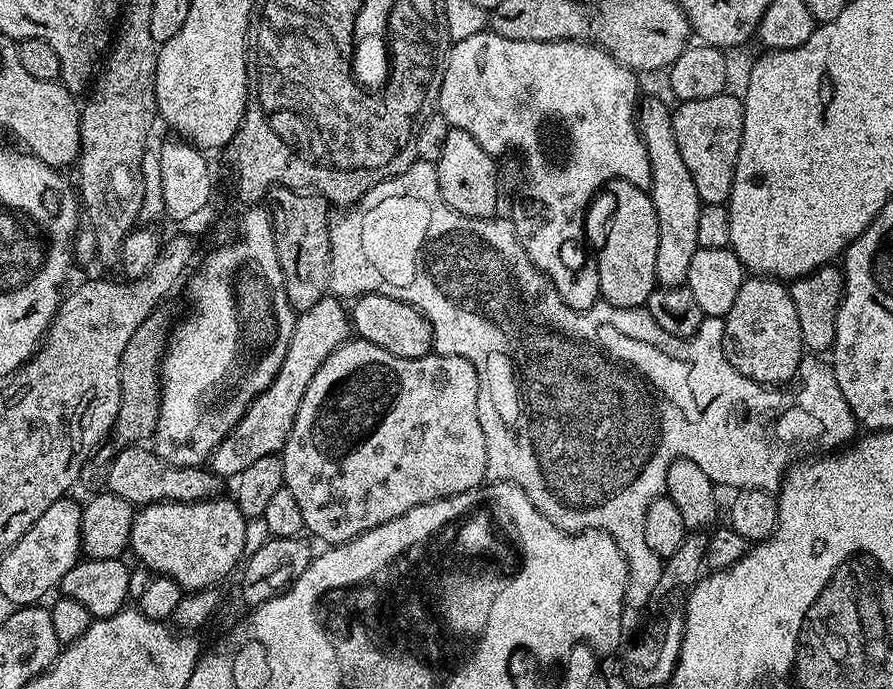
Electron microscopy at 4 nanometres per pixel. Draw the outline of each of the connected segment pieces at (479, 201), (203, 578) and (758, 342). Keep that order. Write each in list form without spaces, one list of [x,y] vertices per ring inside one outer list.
[[[452,128],[446,138],[446,146],[442,146],[442,154],[434,162],[438,174],[440,197],[458,214],[466,214],[470,218],[493,219],[497,215],[496,207],[500,204],[500,180],[496,177],[497,161],[466,130]]]
[[[213,498],[198,502],[174,502],[159,500],[157,504],[145,504],[132,517],[131,555],[136,555],[143,567],[153,573],[169,576],[180,588],[196,592],[199,588],[219,585],[245,559],[244,543],[248,540],[249,521],[242,514],[235,499]]]
[[[749,275],[739,287],[734,299],[734,306],[723,316],[724,322],[724,353],[747,380],[753,384],[765,386],[784,386],[787,380],[795,381],[799,370],[800,360],[806,355],[806,349],[800,331],[798,330],[798,314],[794,311],[794,298],[790,298],[788,284],[771,276]]]

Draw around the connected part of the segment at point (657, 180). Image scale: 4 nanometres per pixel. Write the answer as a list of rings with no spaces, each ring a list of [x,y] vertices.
[[[658,97],[641,99],[638,104],[638,127],[644,139],[646,154],[652,167],[650,195],[658,214],[658,258],[654,265],[656,282],[662,288],[678,288],[685,283],[690,258],[699,248],[697,227],[701,202],[698,190],[694,190],[694,178],[678,154],[678,142],[674,142],[672,112]]]

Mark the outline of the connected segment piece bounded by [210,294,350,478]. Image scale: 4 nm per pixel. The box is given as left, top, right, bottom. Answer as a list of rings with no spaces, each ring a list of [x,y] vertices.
[[[329,294],[314,302],[310,310],[297,315],[286,358],[282,358],[282,370],[278,370],[274,382],[270,382],[268,389],[258,394],[232,433],[211,454],[210,468],[217,476],[239,477],[240,472],[253,462],[258,462],[258,458],[283,453],[286,438],[296,421],[298,406],[302,406],[302,394],[306,394],[306,386],[310,386],[310,378],[314,378],[318,366],[330,358],[332,351],[349,339],[350,312],[340,304],[343,303]]]

